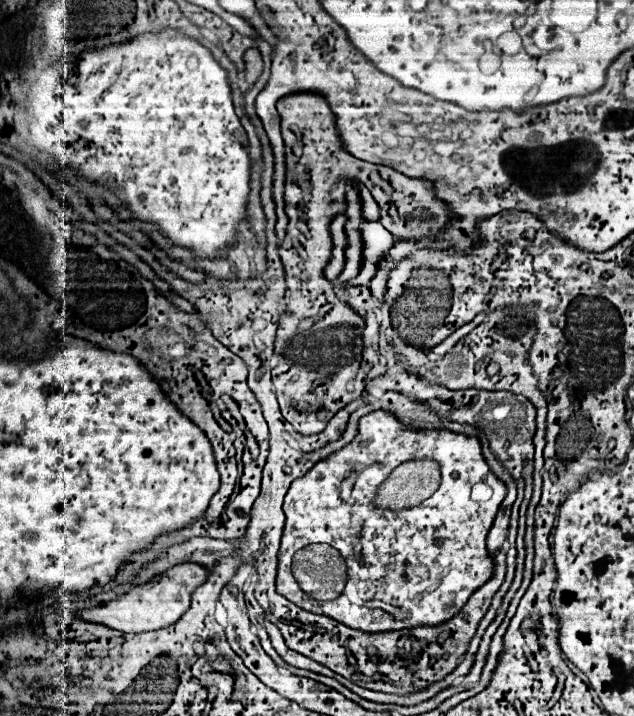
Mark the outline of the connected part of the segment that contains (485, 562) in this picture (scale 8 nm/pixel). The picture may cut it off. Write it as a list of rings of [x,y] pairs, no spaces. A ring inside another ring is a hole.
[[[376,410],[376,412],[372,412],[372,414],[360,418],[358,436],[356,436],[346,448],[342,448],[340,452],[332,454],[332,456],[326,458],[326,460],[320,460],[306,476],[302,476],[302,478],[298,478],[298,480],[292,482],[292,486],[290,486],[286,498],[284,498],[286,526],[284,526],[284,534],[282,534],[280,554],[278,554],[278,580],[276,580],[276,590],[278,590],[278,594],[286,596],[290,602],[294,602],[296,606],[300,606],[300,608],[304,608],[304,610],[308,610],[308,612],[326,614],[326,616],[330,616],[330,618],[334,618],[334,620],[338,620],[338,622],[350,626],[350,628],[352,628],[352,624],[354,624],[354,628],[360,626],[360,630],[364,630],[364,632],[382,632],[382,630],[414,628],[414,626],[422,626],[422,624],[440,624],[440,622],[452,618],[452,616],[464,606],[464,602],[470,598],[470,594],[472,594],[476,588],[480,588],[480,586],[492,576],[492,558],[488,556],[488,550],[486,550],[486,542],[484,542],[484,540],[486,540],[486,534],[488,534],[488,530],[490,530],[494,518],[496,518],[500,500],[504,500],[504,496],[506,496],[506,486],[488,470],[488,464],[484,462],[482,452],[480,452],[480,442],[478,442],[478,438],[468,438],[468,436],[464,436],[464,434],[454,434],[454,432],[448,432],[448,430],[424,430],[424,432],[422,432],[422,430],[410,430],[410,428],[404,428],[392,414],[386,414],[384,410]],[[414,458],[416,458],[416,460],[420,460],[420,458],[430,458],[430,460],[434,460],[434,462],[440,466],[440,476],[442,476],[442,478],[440,478],[440,488],[438,488],[428,500],[424,500],[422,504],[418,504],[418,506],[414,506],[414,508],[408,508],[408,510],[400,510],[400,512],[380,512],[378,508],[374,508],[374,506],[372,506],[374,488],[376,488],[382,480],[386,480],[388,472],[392,472],[398,464],[402,464],[404,460],[414,460]],[[352,474],[356,474],[356,482],[354,482],[354,488],[352,488],[352,494],[350,494],[352,500],[354,500],[354,504],[344,502],[344,500],[340,498],[340,490],[338,490],[338,488],[342,488],[342,482],[344,482],[346,478],[350,478]],[[488,474],[490,474],[490,488],[492,488],[492,492],[494,492],[492,498],[490,498],[488,502],[474,502],[474,500],[470,500],[470,490],[472,490],[472,486],[474,486],[476,482],[480,482],[480,480],[488,480]],[[312,542],[326,542],[326,544],[334,546],[336,550],[340,550],[340,554],[344,556],[344,560],[346,560],[346,564],[348,564],[348,582],[346,582],[346,588],[344,588],[344,592],[342,592],[334,602],[316,602],[316,600],[308,598],[308,596],[300,590],[300,586],[296,584],[296,580],[294,580],[294,576],[292,576],[292,570],[290,570],[292,556],[296,554],[296,550],[300,550],[300,548],[304,548],[306,544],[312,544]],[[368,600],[390,602],[392,606],[400,606],[400,608],[408,610],[408,616],[398,622],[398,620],[394,620],[394,618],[388,616],[388,614],[362,614],[362,612],[370,612],[370,608],[366,606]]]

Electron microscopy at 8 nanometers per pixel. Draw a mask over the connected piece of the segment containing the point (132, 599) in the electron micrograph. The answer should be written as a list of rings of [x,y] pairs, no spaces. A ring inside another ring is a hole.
[[[178,564],[172,570],[164,572],[162,576],[154,578],[152,582],[126,592],[126,594],[118,596],[116,600],[104,604],[104,606],[98,606],[94,610],[84,610],[84,612],[80,612],[80,616],[84,620],[98,622],[98,624],[110,626],[110,628],[120,630],[120,632],[160,630],[160,628],[166,628],[166,626],[180,620],[180,616],[190,606],[192,592],[200,584],[204,584],[204,580],[208,580],[208,568],[198,566],[198,564]]]

